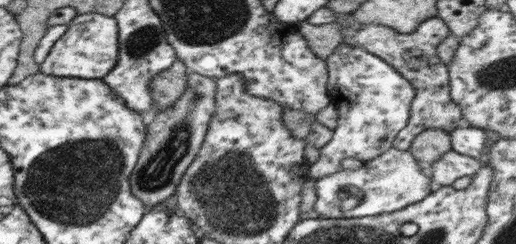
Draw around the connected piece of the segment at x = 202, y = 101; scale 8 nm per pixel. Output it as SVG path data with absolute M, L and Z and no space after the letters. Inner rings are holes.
M189 70L186 71L186 74L187 88L183 90L183 94L174 100L170 107L155 114L153 121L146 125L146 135L141 149L139 149L137 162L128 176L130 193L147 207L163 203L169 196L173 195L180 176L185 172L195 154L199 152L209 120L214 114L217 78L201 76Z

